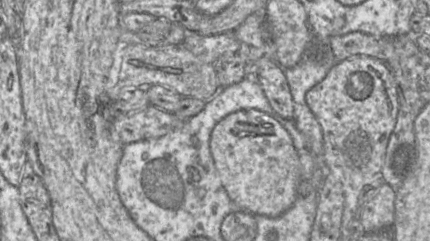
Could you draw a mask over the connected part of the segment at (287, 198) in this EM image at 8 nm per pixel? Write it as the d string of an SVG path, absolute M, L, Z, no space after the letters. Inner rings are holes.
M255 109L229 114L215 125L210 152L225 191L240 210L277 218L297 200L301 173L298 153L289 133L270 115Z

